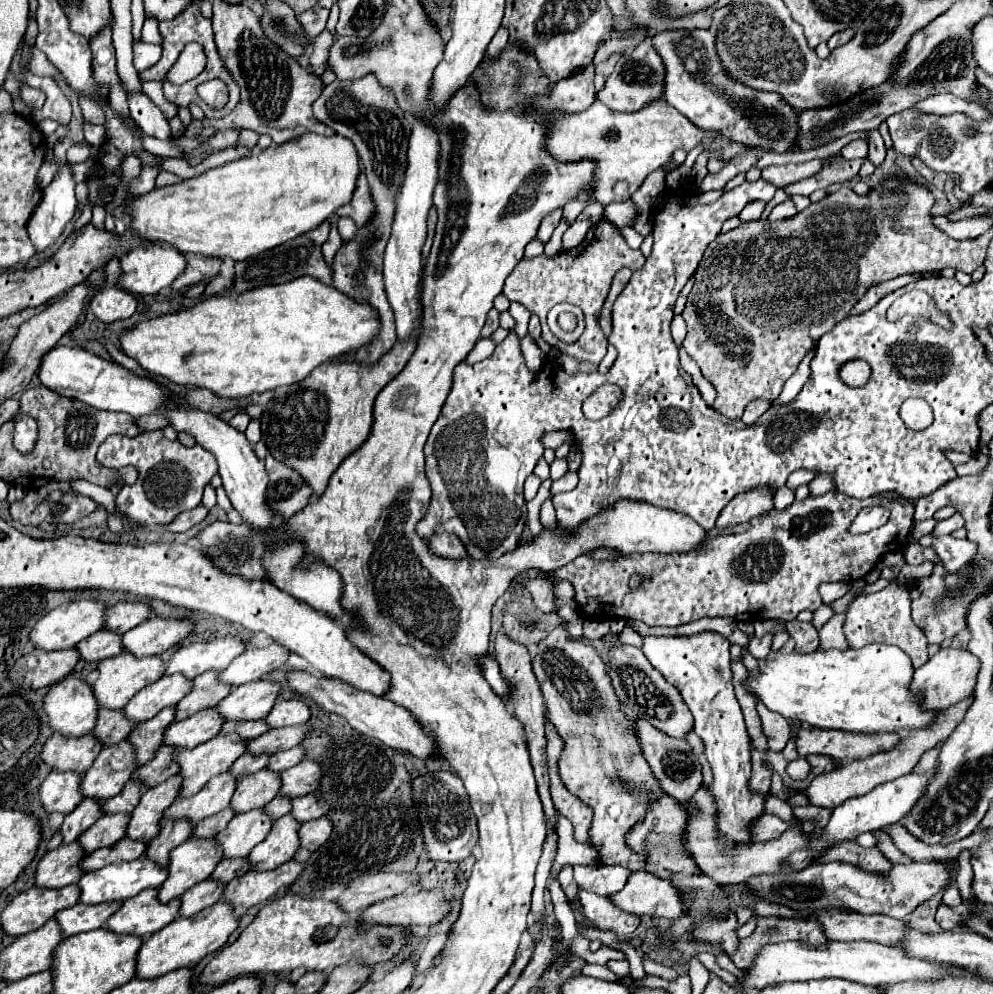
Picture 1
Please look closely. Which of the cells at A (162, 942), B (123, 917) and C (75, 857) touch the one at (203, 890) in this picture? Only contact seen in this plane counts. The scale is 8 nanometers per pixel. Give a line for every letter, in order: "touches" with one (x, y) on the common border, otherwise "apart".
A: touches (200, 910)
B: touches (179, 907)
C: apart

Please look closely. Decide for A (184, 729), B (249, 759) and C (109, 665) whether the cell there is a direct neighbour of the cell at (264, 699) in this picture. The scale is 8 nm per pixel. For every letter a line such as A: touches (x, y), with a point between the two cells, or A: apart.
A: touches (220, 713)
B: apart
C: apart

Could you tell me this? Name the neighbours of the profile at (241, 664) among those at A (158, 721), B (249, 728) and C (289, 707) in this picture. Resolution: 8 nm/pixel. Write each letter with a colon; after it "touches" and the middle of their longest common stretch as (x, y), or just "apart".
A: apart
B: apart
C: apart

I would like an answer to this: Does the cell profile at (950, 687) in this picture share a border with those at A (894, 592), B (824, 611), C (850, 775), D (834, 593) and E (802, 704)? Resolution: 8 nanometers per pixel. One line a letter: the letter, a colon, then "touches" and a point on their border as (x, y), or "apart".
A: touches (922, 665)
B: apart
C: touches (956, 702)
D: apart
E: touches (916, 697)

